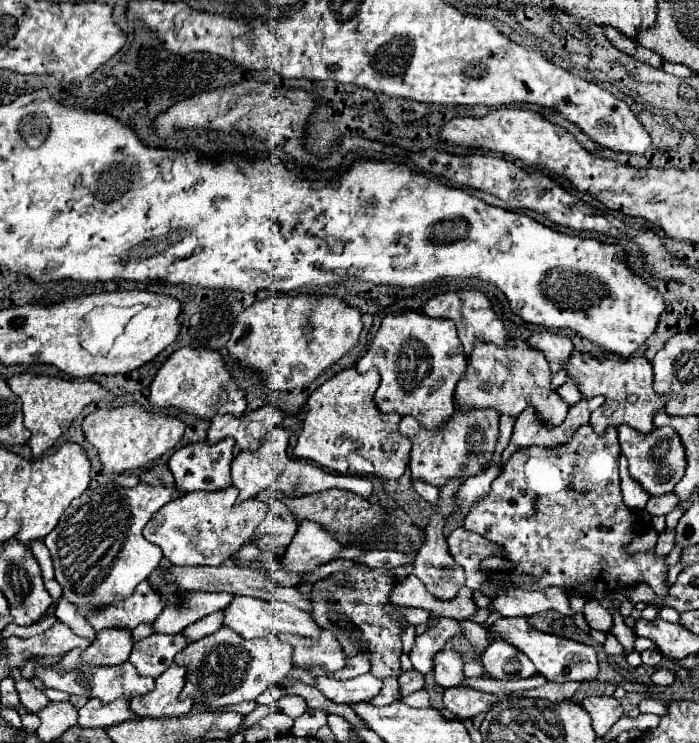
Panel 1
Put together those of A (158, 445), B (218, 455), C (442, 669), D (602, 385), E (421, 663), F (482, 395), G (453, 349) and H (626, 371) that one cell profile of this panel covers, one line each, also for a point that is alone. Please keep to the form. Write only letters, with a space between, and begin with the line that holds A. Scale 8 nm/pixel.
A
B
C
D H
E
F
G

